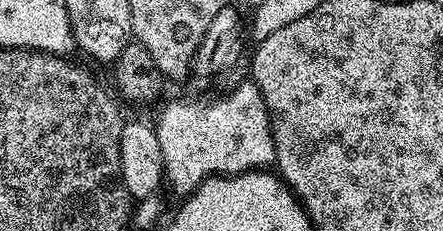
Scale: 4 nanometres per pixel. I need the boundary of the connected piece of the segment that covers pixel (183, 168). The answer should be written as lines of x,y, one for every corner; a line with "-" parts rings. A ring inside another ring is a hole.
252,80
235,86
226,101
210,105
205,101
167,101
160,106
155,128
159,147
163,147
165,181
177,199
188,197
209,178
261,171
276,162
269,112

